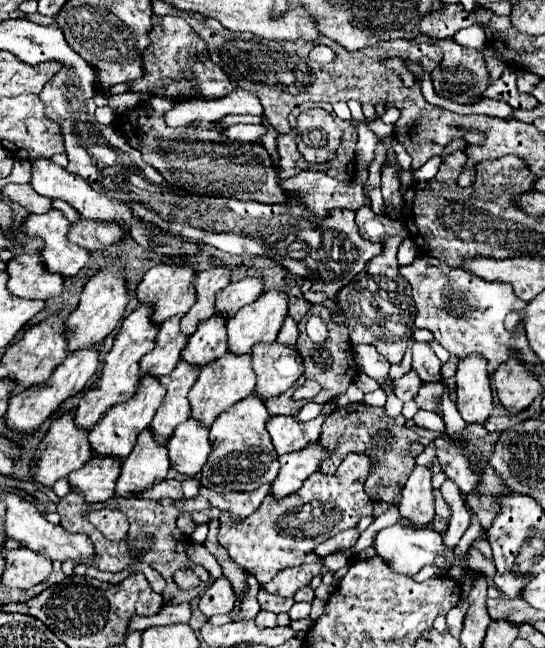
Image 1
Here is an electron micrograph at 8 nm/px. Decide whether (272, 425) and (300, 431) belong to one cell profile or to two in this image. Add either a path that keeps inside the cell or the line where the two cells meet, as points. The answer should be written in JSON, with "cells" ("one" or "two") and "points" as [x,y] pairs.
{"cells":"one","points":[[286,433]]}

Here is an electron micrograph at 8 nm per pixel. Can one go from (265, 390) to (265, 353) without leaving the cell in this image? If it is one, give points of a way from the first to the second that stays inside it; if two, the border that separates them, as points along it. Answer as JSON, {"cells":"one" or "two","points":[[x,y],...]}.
{"cells":"one","points":[[268,372]]}

